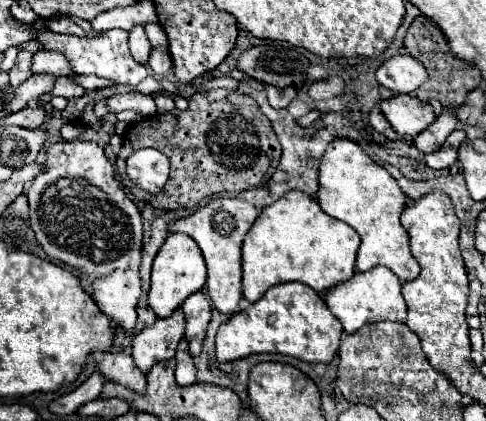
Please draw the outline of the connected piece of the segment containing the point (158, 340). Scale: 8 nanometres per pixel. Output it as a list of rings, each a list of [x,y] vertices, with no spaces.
[[[176,308],[168,318],[158,318],[152,326],[144,326],[132,340],[132,358],[142,372],[156,362],[170,360],[176,354],[180,338],[184,338],[184,314]]]

